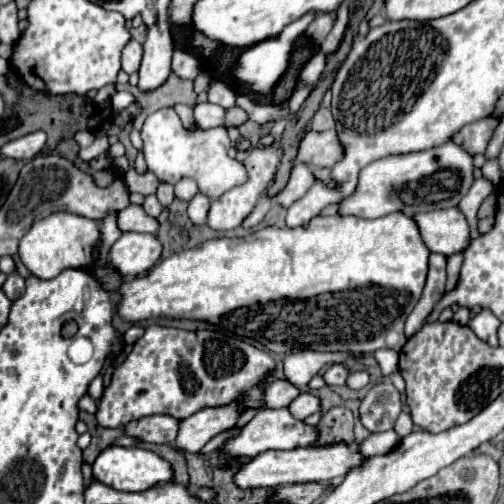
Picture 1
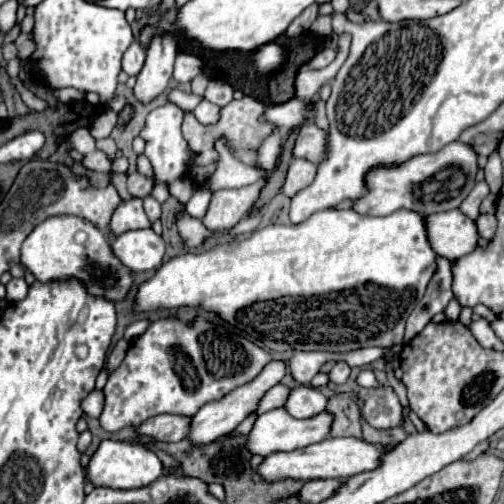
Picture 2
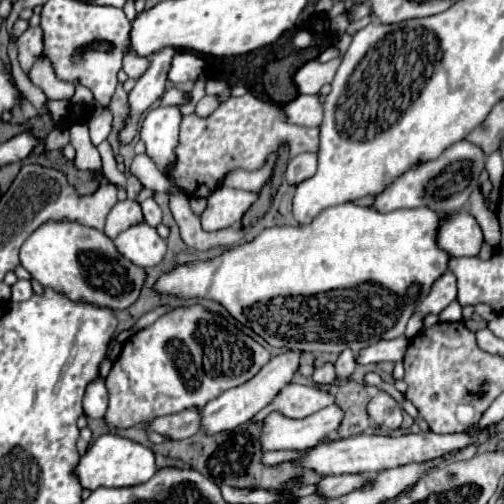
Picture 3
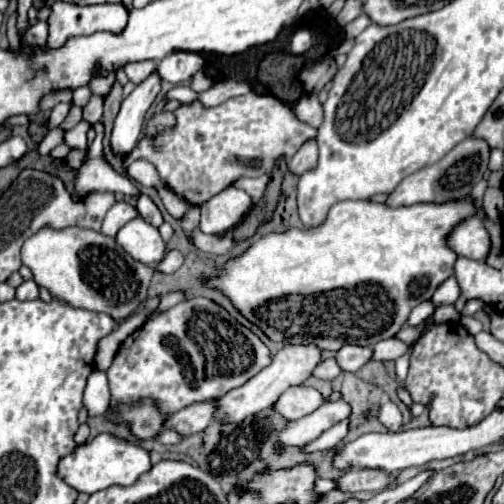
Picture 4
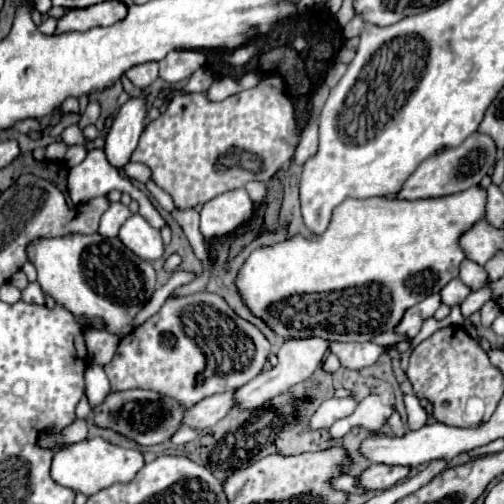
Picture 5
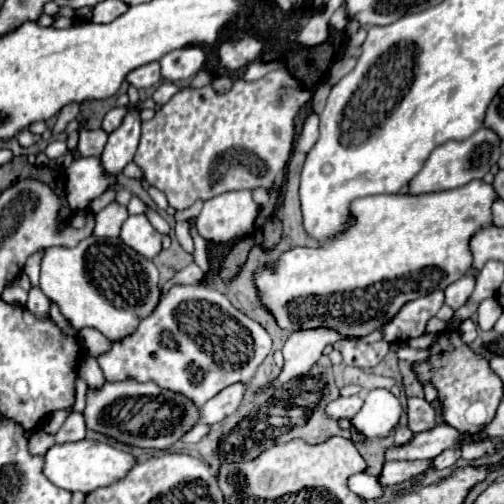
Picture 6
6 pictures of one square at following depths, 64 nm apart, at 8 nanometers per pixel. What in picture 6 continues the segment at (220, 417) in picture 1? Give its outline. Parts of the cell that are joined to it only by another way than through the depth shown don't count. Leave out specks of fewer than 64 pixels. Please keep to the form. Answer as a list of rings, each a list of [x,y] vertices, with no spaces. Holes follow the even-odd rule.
[[[310,328],[292,332],[282,348],[286,364],[282,368],[282,374],[272,384],[280,386],[292,378],[308,376],[312,364],[322,356],[326,344],[334,344],[338,340],[346,340],[346,336],[340,336],[340,332],[332,332],[332,328]]]

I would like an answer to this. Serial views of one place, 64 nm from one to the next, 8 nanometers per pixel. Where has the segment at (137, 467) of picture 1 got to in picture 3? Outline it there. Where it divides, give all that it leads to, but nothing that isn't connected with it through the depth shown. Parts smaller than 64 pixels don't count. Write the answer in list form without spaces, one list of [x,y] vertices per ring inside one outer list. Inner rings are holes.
[[[104,434],[96,438],[94,444],[84,452],[84,456],[80,456],[78,466],[74,468],[74,476],[84,490],[96,490],[102,486],[136,486],[150,480],[154,472],[156,464],[152,450],[116,434]]]

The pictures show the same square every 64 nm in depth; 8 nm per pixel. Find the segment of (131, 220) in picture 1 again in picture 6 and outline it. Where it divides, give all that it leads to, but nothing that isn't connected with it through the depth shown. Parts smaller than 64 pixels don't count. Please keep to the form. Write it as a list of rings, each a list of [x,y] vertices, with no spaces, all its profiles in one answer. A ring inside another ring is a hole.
[[[112,202],[104,210],[96,212],[96,216],[94,216],[96,224],[94,224],[92,234],[94,236],[110,236],[110,238],[114,236],[116,238],[116,236],[120,236],[120,226],[122,226],[122,222],[126,218],[128,218],[126,208],[116,204],[116,202]]]

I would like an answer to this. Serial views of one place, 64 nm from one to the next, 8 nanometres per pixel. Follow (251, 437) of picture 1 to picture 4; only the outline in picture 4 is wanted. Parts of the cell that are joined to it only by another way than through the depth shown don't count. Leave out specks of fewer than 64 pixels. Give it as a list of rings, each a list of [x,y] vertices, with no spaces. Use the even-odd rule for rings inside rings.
[[[326,400],[320,408],[316,408],[312,414],[288,422],[288,426],[280,432],[280,442],[288,446],[302,446],[312,440],[316,440],[324,430],[328,430],[332,424],[348,418],[352,412],[350,404],[344,400]]]

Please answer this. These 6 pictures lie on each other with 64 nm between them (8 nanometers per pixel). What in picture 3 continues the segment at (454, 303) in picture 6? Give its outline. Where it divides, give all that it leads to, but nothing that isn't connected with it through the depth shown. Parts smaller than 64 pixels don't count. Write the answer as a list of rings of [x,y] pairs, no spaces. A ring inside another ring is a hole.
[[[446,272],[442,278],[438,278],[432,286],[432,292],[426,296],[426,300],[422,300],[414,312],[414,316],[408,322],[406,328],[406,338],[410,340],[422,326],[422,318],[426,314],[440,314],[452,300],[456,300],[456,278],[452,276],[452,272]]]

